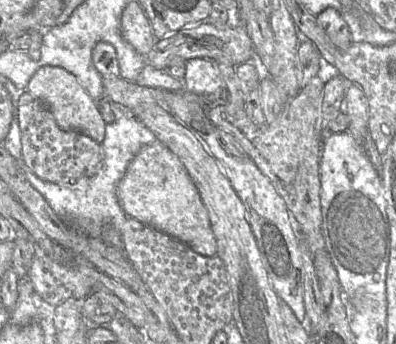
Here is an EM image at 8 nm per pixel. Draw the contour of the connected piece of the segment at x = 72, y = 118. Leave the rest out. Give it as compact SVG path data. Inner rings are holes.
M59 66L40 67L31 77L26 91L42 100L50 109L58 126L68 132L83 133L99 144L102 144L106 133L106 122L77 78Z

